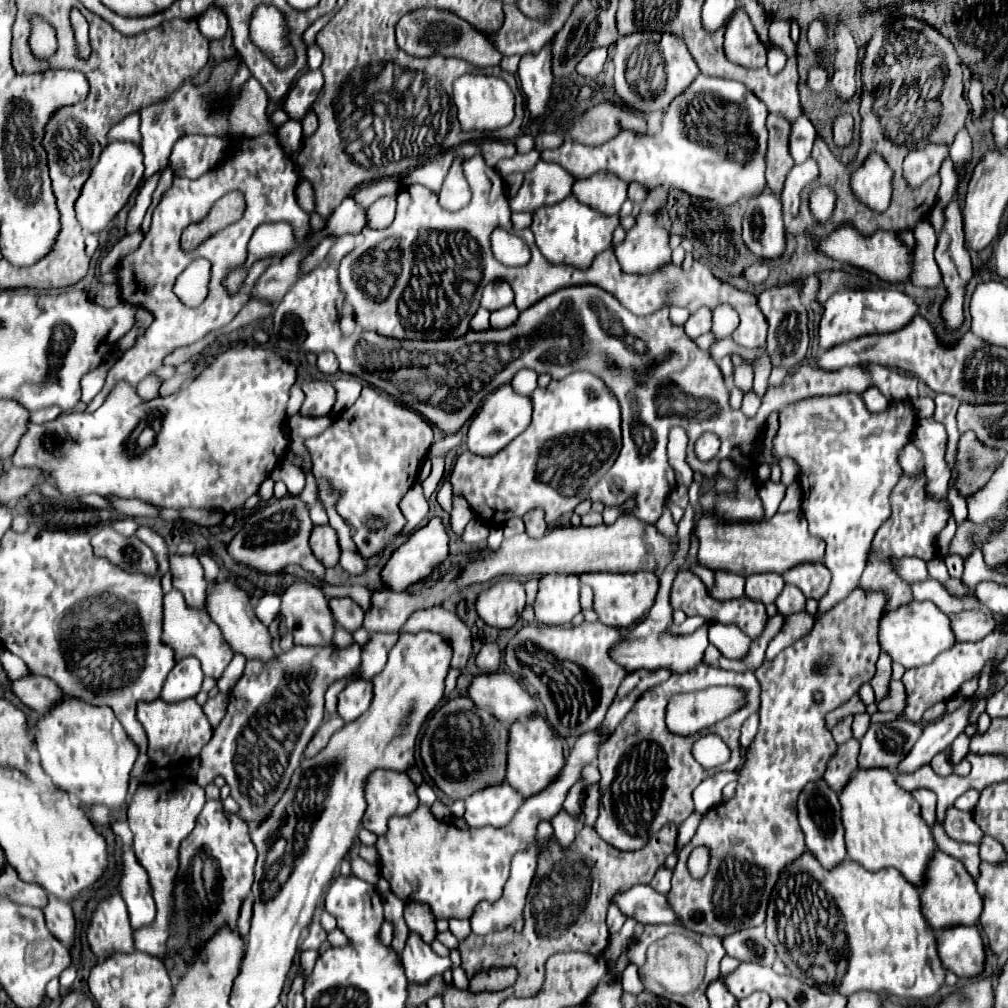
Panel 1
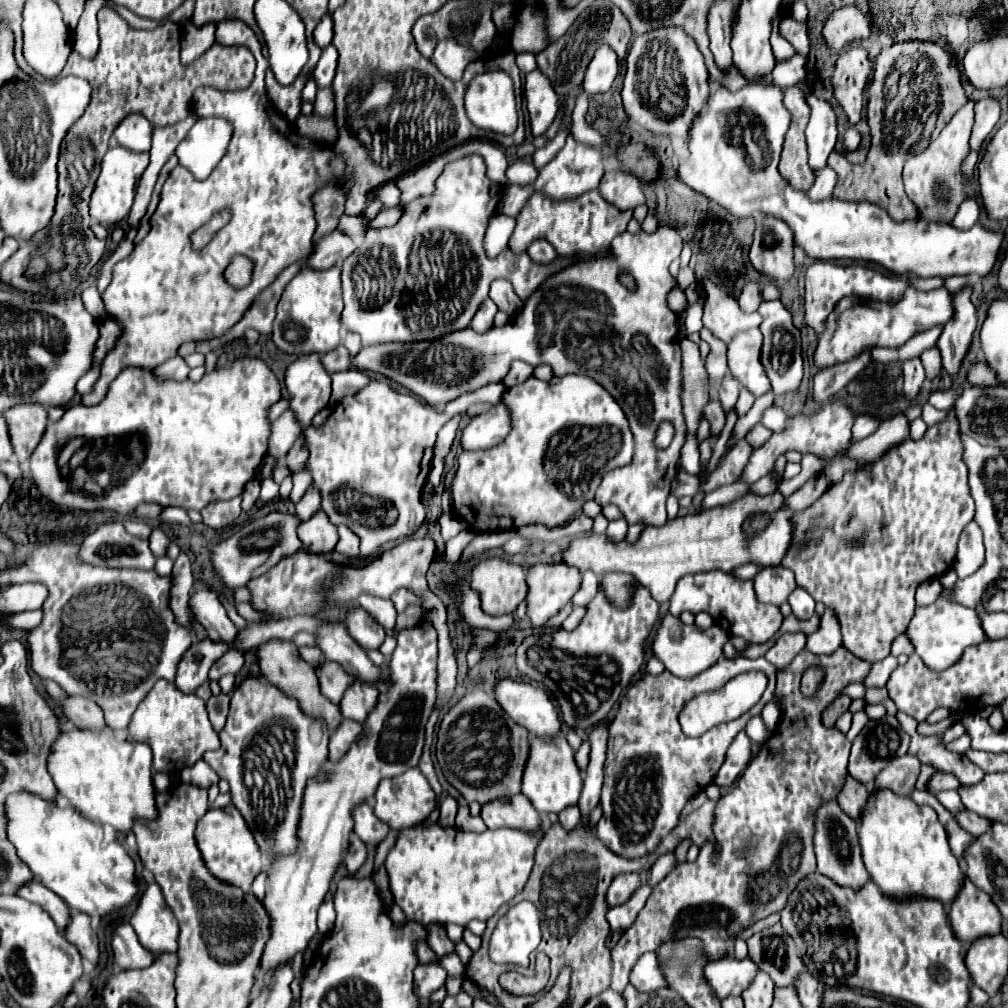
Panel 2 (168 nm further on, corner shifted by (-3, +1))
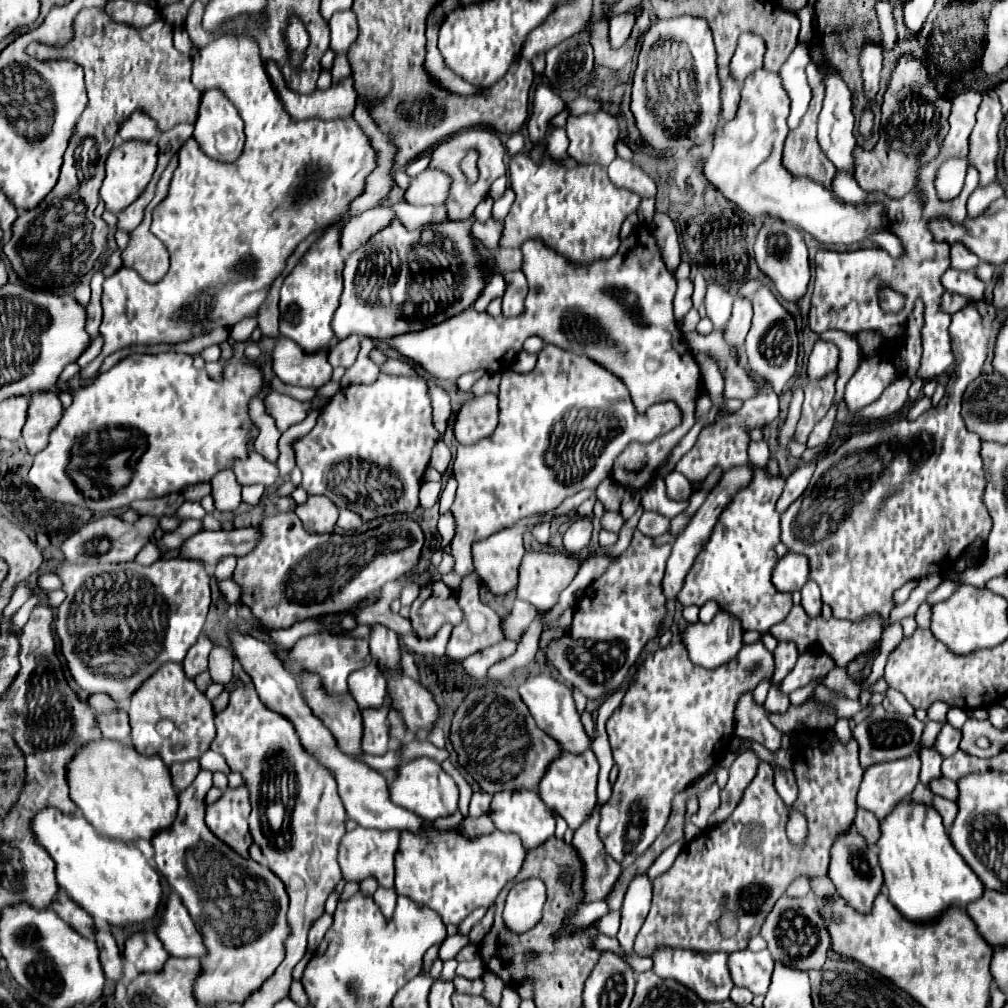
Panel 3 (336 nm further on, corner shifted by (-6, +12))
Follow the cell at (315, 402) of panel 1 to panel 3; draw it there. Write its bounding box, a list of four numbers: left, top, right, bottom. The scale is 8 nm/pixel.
[273,338,331,388]

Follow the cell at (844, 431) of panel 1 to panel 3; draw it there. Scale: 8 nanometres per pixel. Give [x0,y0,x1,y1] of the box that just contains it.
[663,468,751,600]

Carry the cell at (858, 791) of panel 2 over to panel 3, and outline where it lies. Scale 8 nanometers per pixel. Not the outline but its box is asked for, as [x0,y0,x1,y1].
[855,810,881,848]

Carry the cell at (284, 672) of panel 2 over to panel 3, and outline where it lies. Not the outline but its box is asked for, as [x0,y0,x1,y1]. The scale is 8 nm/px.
[299,674,363,756]

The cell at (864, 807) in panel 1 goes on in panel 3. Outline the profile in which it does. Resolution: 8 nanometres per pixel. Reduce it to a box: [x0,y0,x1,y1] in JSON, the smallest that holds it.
[877,800,985,922]

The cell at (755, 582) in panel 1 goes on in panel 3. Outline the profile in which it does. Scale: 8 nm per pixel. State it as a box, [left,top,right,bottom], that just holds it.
[773,552,809,592]

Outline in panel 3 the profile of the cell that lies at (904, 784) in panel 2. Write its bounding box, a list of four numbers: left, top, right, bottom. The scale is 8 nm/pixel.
[857,754,921,820]

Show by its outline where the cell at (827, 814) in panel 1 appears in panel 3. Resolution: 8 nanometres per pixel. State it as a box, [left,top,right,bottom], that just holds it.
[829,832,883,914]

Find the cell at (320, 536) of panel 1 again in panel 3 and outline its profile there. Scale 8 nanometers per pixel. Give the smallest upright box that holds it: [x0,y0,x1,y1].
[295,496,337,532]

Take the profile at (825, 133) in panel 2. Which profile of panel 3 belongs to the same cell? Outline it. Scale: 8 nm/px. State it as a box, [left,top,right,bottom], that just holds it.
[819,70,857,170]

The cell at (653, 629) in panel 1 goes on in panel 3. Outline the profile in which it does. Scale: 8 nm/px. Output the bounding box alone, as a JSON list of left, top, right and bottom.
[683,612,743,668]

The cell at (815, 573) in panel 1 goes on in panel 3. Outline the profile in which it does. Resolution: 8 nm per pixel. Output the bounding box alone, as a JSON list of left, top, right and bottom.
[781,306,991,620]

